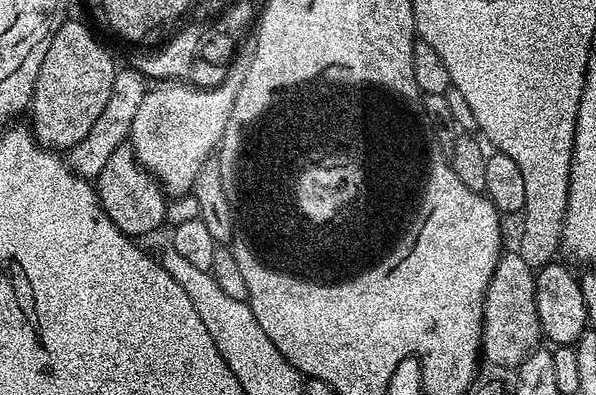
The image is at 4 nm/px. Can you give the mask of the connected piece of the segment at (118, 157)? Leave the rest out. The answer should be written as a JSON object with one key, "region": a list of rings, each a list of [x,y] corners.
{"region":[[[124,149],[116,150],[112,160],[105,165],[103,172],[96,179],[95,186],[99,191],[99,201],[109,219],[124,234],[130,236],[153,234],[165,222],[166,191],[144,166],[125,153]]]}

